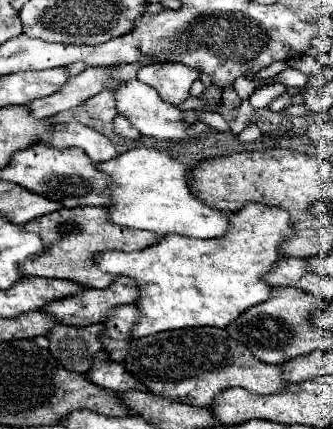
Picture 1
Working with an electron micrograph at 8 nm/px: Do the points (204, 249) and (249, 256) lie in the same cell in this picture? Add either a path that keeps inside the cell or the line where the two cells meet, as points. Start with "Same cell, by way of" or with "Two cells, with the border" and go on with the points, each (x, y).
Same cell, by way of (226, 254)

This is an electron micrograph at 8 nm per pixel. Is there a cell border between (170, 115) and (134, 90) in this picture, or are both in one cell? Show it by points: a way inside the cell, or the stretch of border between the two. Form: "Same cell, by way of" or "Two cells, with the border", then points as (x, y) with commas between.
Same cell, by way of (154, 104)

